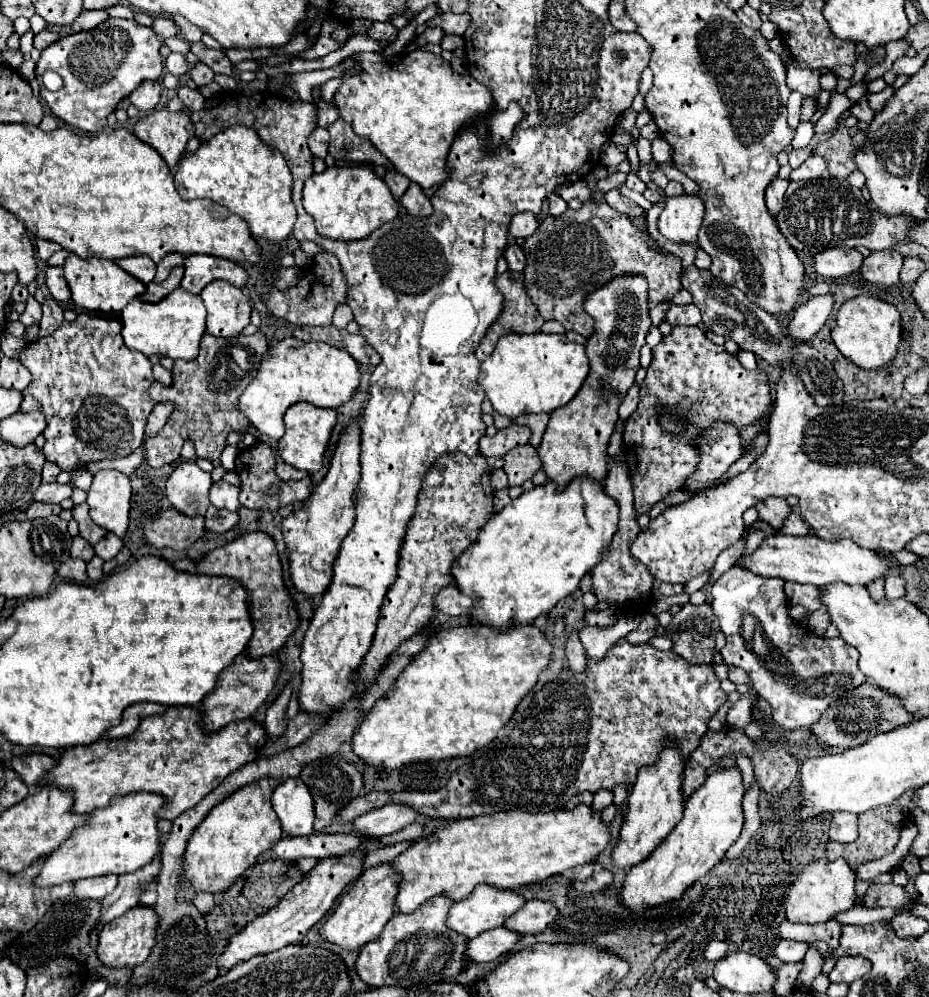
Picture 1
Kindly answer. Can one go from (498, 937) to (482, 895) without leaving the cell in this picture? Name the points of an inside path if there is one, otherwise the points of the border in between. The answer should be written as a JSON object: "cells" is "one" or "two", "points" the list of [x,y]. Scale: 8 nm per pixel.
{"cells":"two","points":[[468,939],[480,936],[483,932],[488,932],[489,930],[493,930],[493,928],[504,926]]}

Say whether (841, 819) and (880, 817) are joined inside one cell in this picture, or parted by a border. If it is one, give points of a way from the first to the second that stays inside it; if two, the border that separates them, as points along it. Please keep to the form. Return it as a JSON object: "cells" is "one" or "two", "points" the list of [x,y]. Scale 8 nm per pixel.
{"cells":"two","points":[[830,841],[838,842],[841,844],[850,844],[857,840],[858,815]]}

